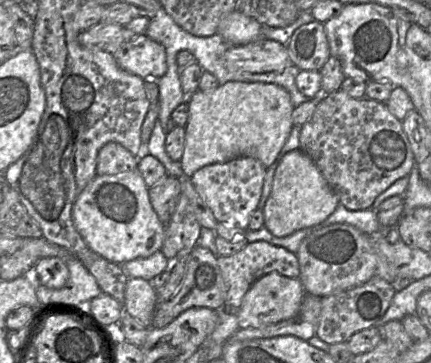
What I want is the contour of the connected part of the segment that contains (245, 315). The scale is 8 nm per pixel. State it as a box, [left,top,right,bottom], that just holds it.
[237,272,306,328]

